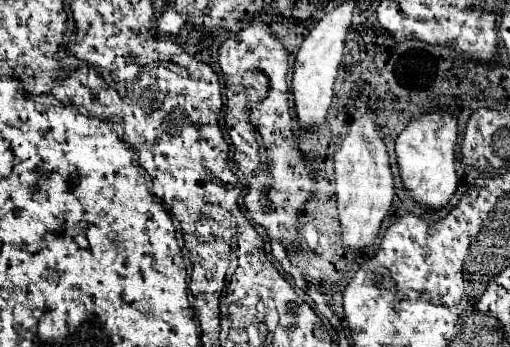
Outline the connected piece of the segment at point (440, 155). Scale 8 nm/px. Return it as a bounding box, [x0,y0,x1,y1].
[395,109,459,209]

